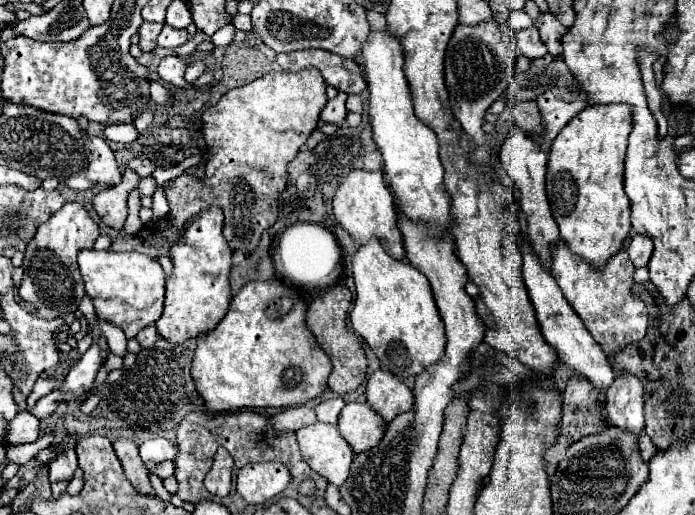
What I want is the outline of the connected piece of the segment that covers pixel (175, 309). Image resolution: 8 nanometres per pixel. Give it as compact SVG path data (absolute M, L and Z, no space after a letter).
M208 208L192 218L192 224L186 226L180 240L186 240L188 246L172 246L172 276L166 278L166 302L164 314L156 322L158 334L170 344L182 344L200 334L208 334L216 324L226 316L228 304L232 298L230 288L230 248L222 236L224 216L220 208Z

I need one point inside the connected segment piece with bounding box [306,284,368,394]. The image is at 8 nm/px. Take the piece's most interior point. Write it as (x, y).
(326, 317)

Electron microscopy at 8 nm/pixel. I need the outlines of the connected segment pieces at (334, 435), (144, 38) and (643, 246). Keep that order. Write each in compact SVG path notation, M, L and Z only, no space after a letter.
M310 424L296 432L300 452L308 466L330 484L342 486L350 474L352 450L332 424Z
M144 22L138 30L140 34L140 48L142 52L152 52L158 44L156 44L156 36L160 34L160 28L162 24L156 24L156 22Z
M632 234L626 252L628 252L630 260L634 262L634 266L640 268L640 266L646 266L646 264L648 264L648 260L650 260L650 256L652 256L652 248L654 248L654 246L652 246L652 240L648 240L648 236Z

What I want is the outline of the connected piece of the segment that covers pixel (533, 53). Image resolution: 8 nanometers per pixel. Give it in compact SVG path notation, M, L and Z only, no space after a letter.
M526 28L514 34L513 43L518 46L518 50L528 56L528 58L542 58L548 54L548 50L544 48L544 42L540 40L536 28Z

